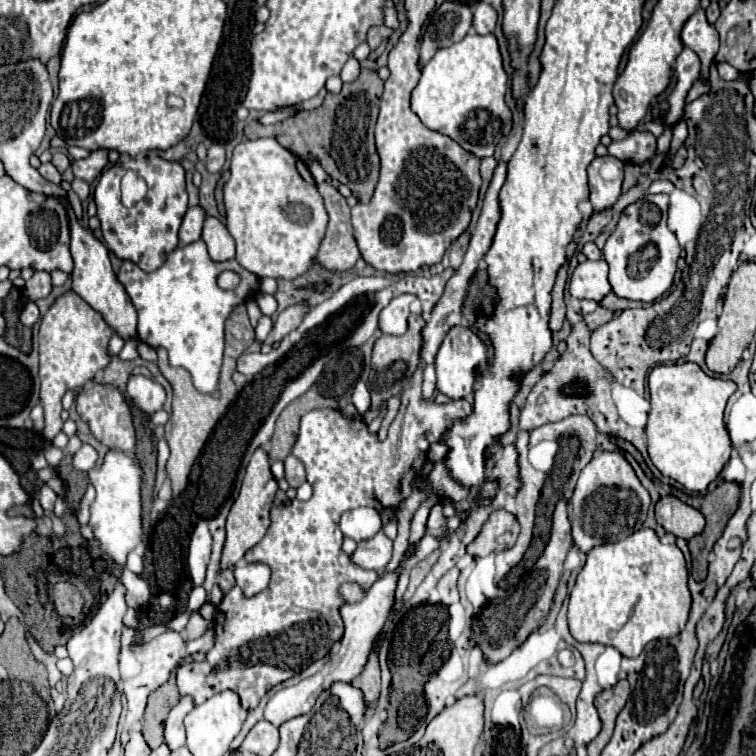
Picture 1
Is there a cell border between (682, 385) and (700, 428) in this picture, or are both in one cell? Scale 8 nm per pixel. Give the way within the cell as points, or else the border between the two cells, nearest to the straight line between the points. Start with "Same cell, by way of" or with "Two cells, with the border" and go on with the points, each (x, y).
Same cell, by way of (685, 409)

